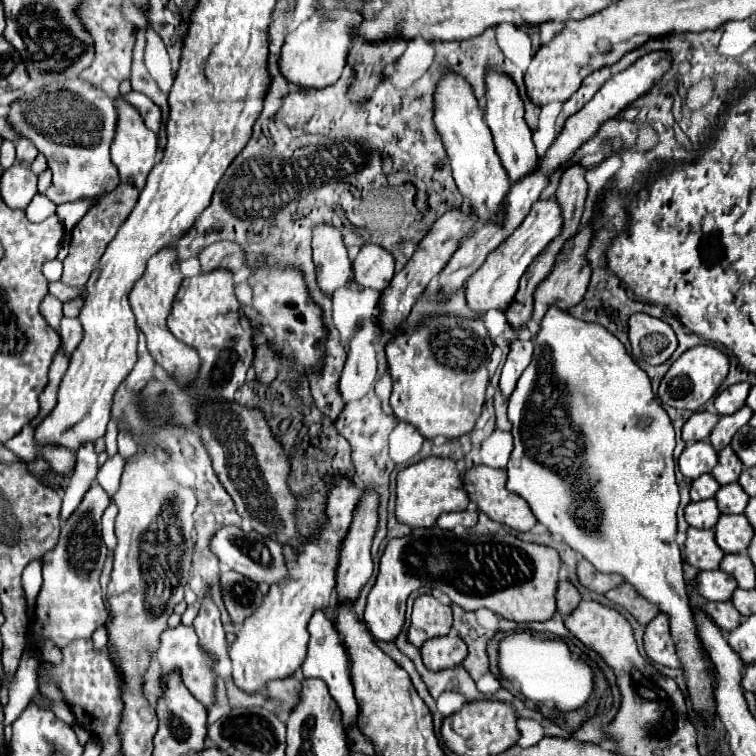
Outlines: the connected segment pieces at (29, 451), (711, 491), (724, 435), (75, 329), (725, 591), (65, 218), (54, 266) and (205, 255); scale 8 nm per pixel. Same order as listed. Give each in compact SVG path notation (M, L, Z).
M24 426L24 430L20 434L16 434L4 446L8 446L24 462L32 462L32 458L36 458L36 454L40 454L40 450L36 450L36 438L34 438L32 426Z
M704 474L692 481L690 498L692 498L692 502L708 500L708 498L714 498L718 490L720 490L720 484L716 482L716 478L712 478L712 474Z
M744 406L744 408L740 408L740 410L738 410L736 414L732 414L732 416L720 416L718 424L714 426L714 430L712 430L712 434L710 434L710 444L714 446L714 450L720 452L722 448L726 448L726 446L732 442L734 434L736 434L744 424L748 424L748 420L752 418L752 414L754 414L754 410L748 410L748 406Z
M62 318L62 326L60 326L60 350L64 350L64 354L68 354L68 358L72 356L72 350L76 350L76 346L82 340L82 326L78 318Z
M708 570L698 574L698 592L706 600L730 600L736 590L736 578L724 574L724 570Z
M92 198L92 200L78 200L78 202L72 202L72 204L60 204L56 214L60 216L62 224L66 230L74 228L74 224L84 218L84 214L92 208L92 204L96 204L98 198Z
M60 260L46 262L46 264L42 266L42 274L44 274L44 278L46 278L48 282L60 280L60 276L62 276L62 262L60 262Z
M216 242L212 246L206 246L198 258L202 264L202 272L212 272L218 268L238 272L244 266L246 254L244 248L236 246L236 242Z

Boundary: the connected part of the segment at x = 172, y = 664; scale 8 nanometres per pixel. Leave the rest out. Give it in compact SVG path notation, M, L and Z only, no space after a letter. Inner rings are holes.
M180 624L180 626L172 628L172 630L170 628L164 630L164 634L160 636L160 646L158 646L155 657L161 666L163 674L169 674L170 670L176 668L176 666L180 668L186 688L192 692L192 696L198 702L202 702L206 708L210 708L214 704L214 700L216 700L216 672L214 672L214 668L216 668L218 660L212 658L212 654L208 654L200 646L198 636L196 636L192 626Z

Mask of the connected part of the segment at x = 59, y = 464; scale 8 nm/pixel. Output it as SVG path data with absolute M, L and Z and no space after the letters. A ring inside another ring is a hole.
M48 446L48 450L44 450L44 458L48 458L48 462L52 462L52 470L60 470L60 474L74 468L72 454L68 454L68 450L60 450L60 446Z

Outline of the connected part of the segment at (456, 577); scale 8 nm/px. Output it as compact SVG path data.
M436 526L422 528L422 530L416 530L416 534L388 542L380 560L380 572L378 572L376 584L372 586L368 594L364 620L376 640L394 642L404 626L402 616L406 614L406 598L410 596L412 590L430 586L448 594L452 604L458 604L464 610L488 608L494 614L506 620L514 620L514 622L546 622L556 612L554 598L556 598L556 586L558 586L558 568L560 568L560 558L554 548L522 542L512 534L474 536L474 534L464 532L462 536L456 536L454 532L438 530Z

